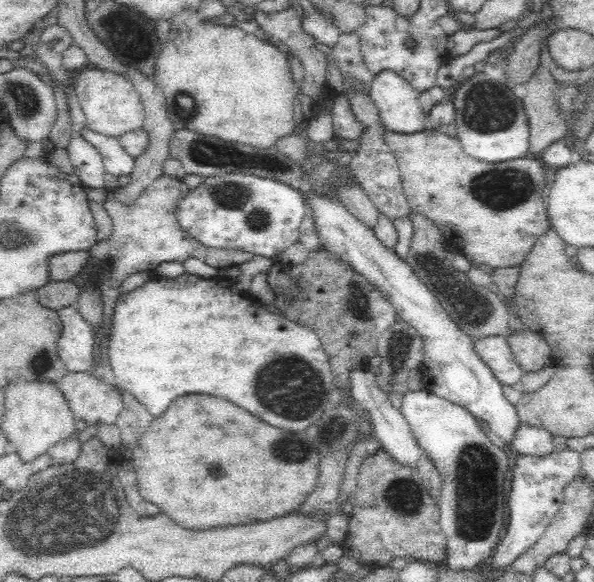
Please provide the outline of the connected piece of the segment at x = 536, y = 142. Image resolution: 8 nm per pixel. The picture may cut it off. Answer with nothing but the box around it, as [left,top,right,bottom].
[523,69,567,157]

